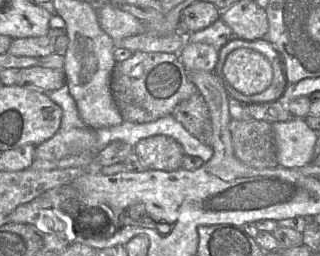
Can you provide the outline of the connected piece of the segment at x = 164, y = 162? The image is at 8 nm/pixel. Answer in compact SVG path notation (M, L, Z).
M154 135L141 140L133 151L147 170L175 171L181 169L185 152L172 137Z

